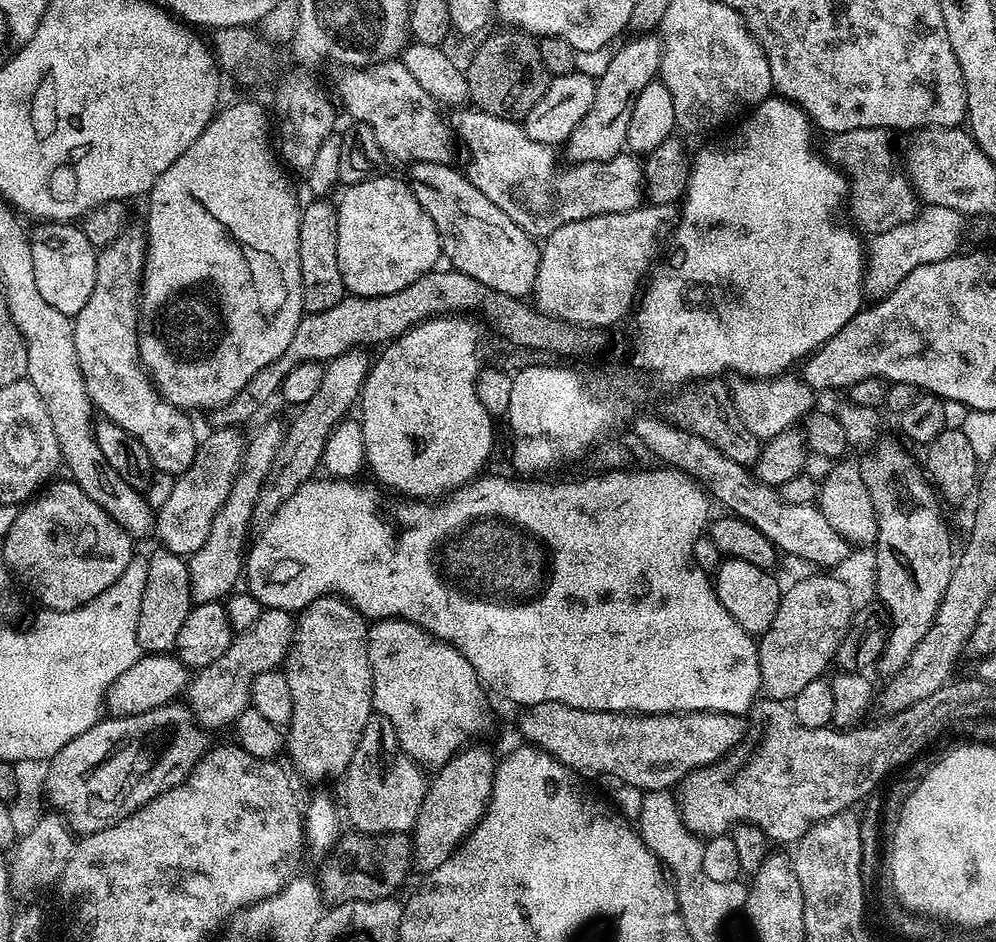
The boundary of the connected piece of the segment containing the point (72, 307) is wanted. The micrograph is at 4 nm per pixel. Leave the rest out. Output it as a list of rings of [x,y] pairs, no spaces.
[[[40,222],[35,225],[36,229],[30,232],[30,254],[34,258],[34,279],[38,285],[38,291],[54,310],[75,318],[78,310],[86,306],[90,294],[94,291],[94,274],[96,273],[97,249],[86,238],[83,227],[72,222]]]

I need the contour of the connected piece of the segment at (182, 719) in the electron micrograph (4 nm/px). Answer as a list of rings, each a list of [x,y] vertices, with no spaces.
[[[173,702],[166,706],[158,706],[154,710],[146,710],[146,714],[101,718],[97,720],[94,726],[90,726],[90,730],[86,730],[86,734],[78,734],[78,738],[74,738],[74,742],[66,742],[66,746],[62,746],[62,750],[58,750],[58,754],[52,756],[52,759],[49,762],[49,777],[46,778],[44,796],[49,805],[52,803],[53,806],[57,808],[53,809],[63,817],[73,833],[79,834],[81,837],[86,837],[91,832],[106,830],[110,826],[117,824],[122,818],[126,818],[130,814],[137,812],[146,802],[158,798],[158,794],[162,794],[166,790],[170,790],[183,782],[183,780],[192,772],[192,767],[198,763],[200,757],[203,756],[206,751],[204,736],[206,736],[205,729],[201,728],[200,725],[192,719],[192,713],[180,702]]]

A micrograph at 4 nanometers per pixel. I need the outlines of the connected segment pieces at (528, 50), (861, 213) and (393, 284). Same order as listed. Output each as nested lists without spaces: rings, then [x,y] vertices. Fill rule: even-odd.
[[[519,30],[504,31],[508,32],[486,37],[472,61],[466,64],[469,101],[486,114],[520,122],[534,110],[534,102],[546,94],[550,77],[542,62],[539,43],[531,35]]]
[[[859,128],[837,132],[829,139],[832,141],[826,151],[827,159],[846,177],[846,208],[848,204],[851,223],[861,233],[892,230],[918,212],[918,197],[908,183],[907,175],[898,164],[896,169],[892,161],[892,140],[888,136],[891,135],[883,128]]]
[[[376,176],[373,180],[361,178],[356,184],[349,184],[339,193],[336,204],[338,218],[338,270],[342,274],[345,289],[354,296],[385,296],[398,290],[406,290],[410,282],[441,263],[440,235],[430,222],[430,214],[418,206],[418,198],[411,187],[392,176]]]

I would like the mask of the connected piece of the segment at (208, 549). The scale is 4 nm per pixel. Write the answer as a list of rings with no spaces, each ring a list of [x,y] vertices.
[[[268,424],[252,441],[247,441],[243,449],[243,459],[233,478],[226,500],[214,514],[210,522],[209,534],[198,551],[187,557],[190,590],[193,604],[220,602],[237,587],[242,580],[242,557],[246,552],[244,539],[250,536],[248,523],[254,510],[254,502],[258,502],[258,490],[262,490],[262,482],[270,470],[270,462],[276,453],[276,447],[282,439],[281,429]]]

